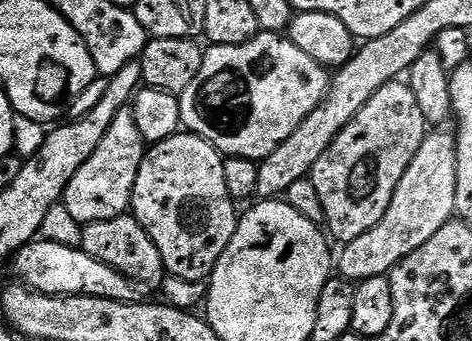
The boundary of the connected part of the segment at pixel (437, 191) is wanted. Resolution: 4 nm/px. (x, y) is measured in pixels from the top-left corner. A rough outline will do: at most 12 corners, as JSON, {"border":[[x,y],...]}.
{"border":[[430,131],[336,269],[384,277],[455,216],[453,132]]}

